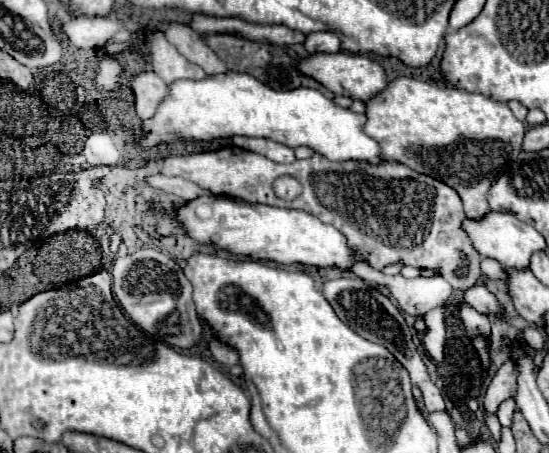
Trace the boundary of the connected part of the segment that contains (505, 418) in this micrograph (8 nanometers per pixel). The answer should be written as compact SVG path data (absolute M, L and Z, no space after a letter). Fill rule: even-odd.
M511 396L511 398L503 400L501 406L499 406L499 410L497 410L499 422L501 422L503 426L511 426L511 416L513 416L513 412L515 412L515 398Z

